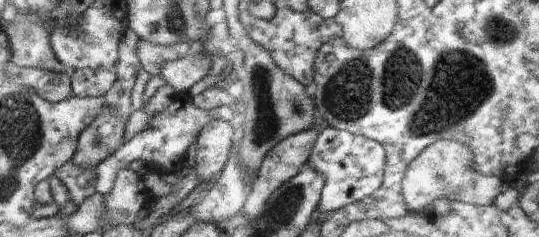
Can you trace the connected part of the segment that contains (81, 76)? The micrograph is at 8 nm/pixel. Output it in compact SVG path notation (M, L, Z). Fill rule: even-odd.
M77 70L72 77L72 95L81 98L104 96L115 78L116 70Z

